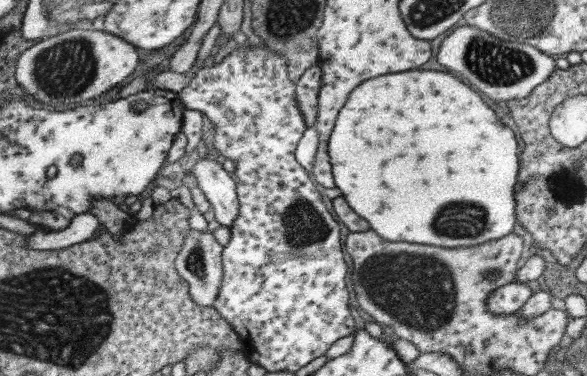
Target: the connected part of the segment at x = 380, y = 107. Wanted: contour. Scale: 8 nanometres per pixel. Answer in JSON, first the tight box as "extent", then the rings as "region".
{"extent":[329,71,522,248],"region":[[[404,71],[396,75],[382,75],[378,79],[370,79],[362,83],[362,87],[358,87],[358,91],[350,95],[350,103],[346,103],[346,107],[342,109],[342,115],[338,117],[338,127],[332,139],[329,139],[329,154],[331,162],[334,163],[333,174],[336,177],[337,188],[342,189],[341,195],[348,199],[350,207],[358,215],[370,221],[372,230],[390,241],[408,241],[408,243],[446,248],[482,245],[515,232],[517,227],[516,187],[520,182],[522,160],[520,153],[516,133],[498,119],[496,111],[488,107],[488,103],[480,97],[480,93],[476,93],[466,83],[462,83],[460,79],[444,71]]]}

